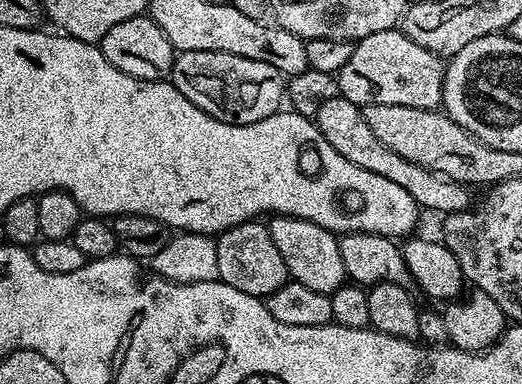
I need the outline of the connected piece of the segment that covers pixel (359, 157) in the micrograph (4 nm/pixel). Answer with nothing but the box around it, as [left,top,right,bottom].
[315,94,470,214]

